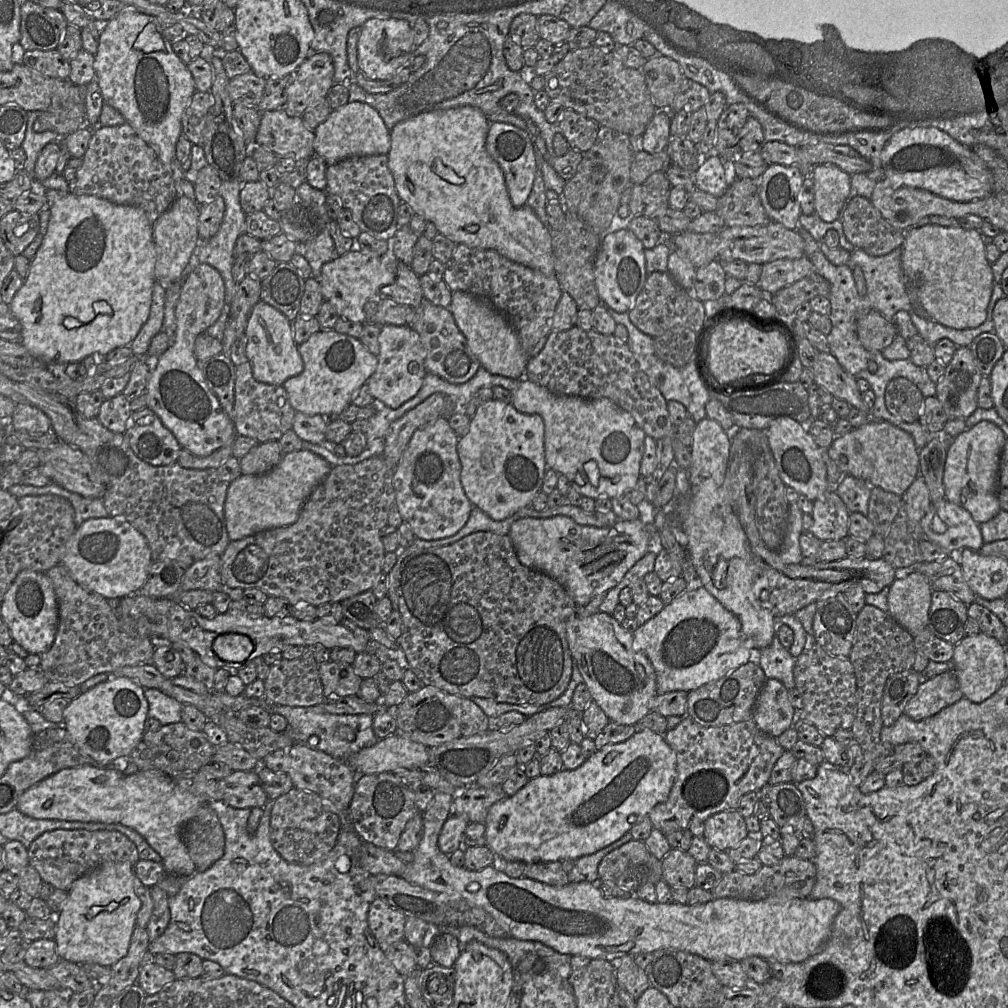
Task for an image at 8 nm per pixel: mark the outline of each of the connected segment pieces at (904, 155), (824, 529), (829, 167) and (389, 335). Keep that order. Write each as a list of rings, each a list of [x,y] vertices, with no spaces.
[[[935,127],[904,128],[895,133],[882,150],[881,163],[882,180],[892,188],[924,189],[956,202],[982,199],[993,192],[993,176],[983,160]]]
[[[829,490],[813,501],[810,533],[821,541],[845,540],[849,536],[850,512],[839,495]]]
[[[831,163],[813,166],[808,175],[814,183],[815,212],[826,222],[835,221],[849,197],[851,175]]]
[[[383,325],[378,342],[380,345],[378,365],[375,372],[369,377],[367,384],[375,400],[396,409],[413,398],[422,387],[427,374],[424,350],[418,333],[408,325]]]

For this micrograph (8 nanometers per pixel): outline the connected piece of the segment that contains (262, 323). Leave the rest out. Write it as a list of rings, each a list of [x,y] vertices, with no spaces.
[[[259,301],[252,309],[246,327],[246,356],[252,367],[252,374],[256,381],[283,386],[283,383],[290,377],[296,376],[303,371],[304,364],[298,351],[292,334],[291,322],[287,317],[273,306]]]

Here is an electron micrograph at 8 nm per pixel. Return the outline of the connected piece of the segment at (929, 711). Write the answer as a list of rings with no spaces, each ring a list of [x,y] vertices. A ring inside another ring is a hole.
[[[953,670],[923,679],[904,714],[915,721],[931,717],[963,697]]]

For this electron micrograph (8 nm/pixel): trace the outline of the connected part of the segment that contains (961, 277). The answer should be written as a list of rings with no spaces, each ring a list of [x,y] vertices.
[[[935,224],[905,231],[901,265],[910,284],[916,285],[918,300],[934,320],[954,329],[980,326],[987,317],[994,278],[980,230]]]

